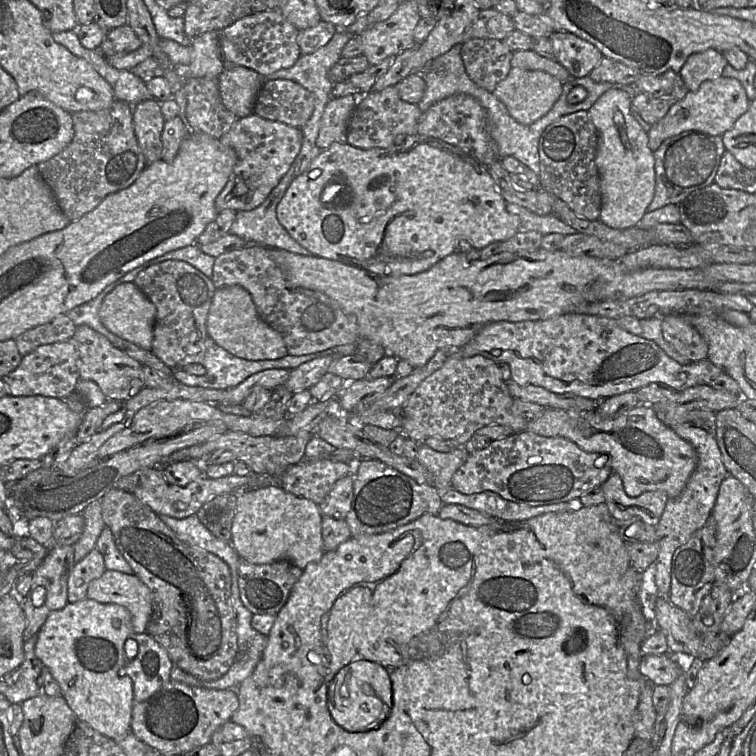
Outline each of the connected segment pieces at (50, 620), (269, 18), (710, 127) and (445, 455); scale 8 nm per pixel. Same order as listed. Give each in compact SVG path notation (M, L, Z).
M88 597L67 603L62 609L51 612L37 633L35 655L48 668L58 683L61 695L78 721L85 722L98 733L119 742L131 730L131 713L134 705L133 682L125 673L128 660L124 643L134 634L131 614L115 603L101 603Z
M280 8L246 16L220 32L220 47L225 68L243 66L266 77L280 69L290 68L300 58L297 44L299 30L289 23Z
M720 77L705 81L697 91L689 91L681 100L674 102L668 113L651 125L648 132L649 148L654 152L667 138L690 130L722 136L748 110L749 103L746 91L737 79Z
M419 442L416 460L430 472L432 486L437 489L441 497L442 491L453 489L451 487L452 477L465 463L468 454L463 446L449 452L438 452Z

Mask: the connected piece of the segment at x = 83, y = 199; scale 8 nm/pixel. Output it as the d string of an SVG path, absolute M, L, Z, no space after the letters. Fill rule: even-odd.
M116 100L106 109L71 113L74 136L59 154L37 168L51 188L63 214L76 221L97 207L102 200L129 187L147 166L133 125L133 106Z

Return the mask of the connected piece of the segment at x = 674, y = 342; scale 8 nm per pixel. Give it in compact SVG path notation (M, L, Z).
M682 314L665 316L661 328L664 339L691 362L707 359L707 343L686 316Z

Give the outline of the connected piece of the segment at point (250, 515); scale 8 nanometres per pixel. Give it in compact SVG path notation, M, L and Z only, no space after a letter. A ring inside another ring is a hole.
M279 485L241 491L237 495L230 543L240 559L250 563L267 564L275 561L289 561L303 570L309 563L320 560L325 552L322 541L322 517L318 504L285 491Z

